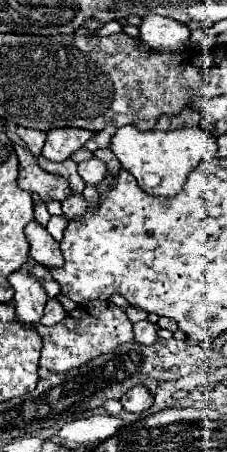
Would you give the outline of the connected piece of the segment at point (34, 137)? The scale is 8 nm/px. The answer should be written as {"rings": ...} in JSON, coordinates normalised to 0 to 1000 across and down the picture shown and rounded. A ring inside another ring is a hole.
{"rings":[[[84,279],[84,283],[75,283],[75,296],[93,301],[93,310],[119,319],[119,327],[128,327],[145,341],[172,341],[172,336],[181,336],[189,314],[198,314],[198,296],[189,296],[181,288]]]}

